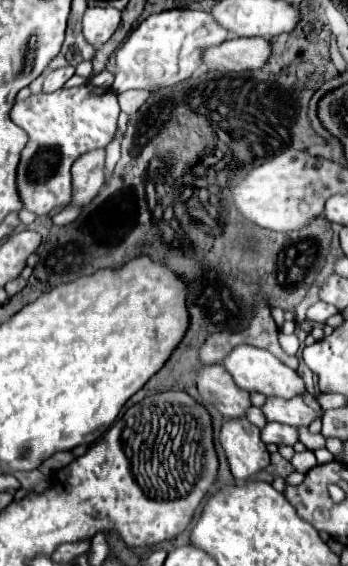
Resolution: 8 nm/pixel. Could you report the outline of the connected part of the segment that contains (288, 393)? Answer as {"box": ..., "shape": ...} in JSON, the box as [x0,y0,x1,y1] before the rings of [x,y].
{"box":[222,345,308,399],"shape":[[[238,345],[224,361],[222,365],[226,367],[226,371],[232,375],[232,379],[236,381],[238,387],[246,389],[246,391],[256,391],[262,393],[266,397],[282,397],[282,399],[292,399],[292,397],[302,397],[308,393],[302,377],[286,367],[284,363],[280,363],[274,355],[270,355],[268,351],[262,351],[258,347],[250,347],[250,345]]]}

